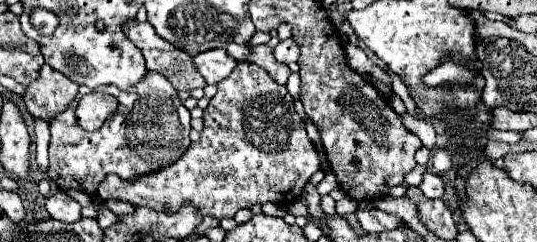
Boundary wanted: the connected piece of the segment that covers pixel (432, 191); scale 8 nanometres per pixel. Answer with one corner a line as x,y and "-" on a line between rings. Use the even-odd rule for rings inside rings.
425,172
423,174
423,182
419,184
421,192
429,198
441,198
443,196
443,188
441,188
441,178
433,172

